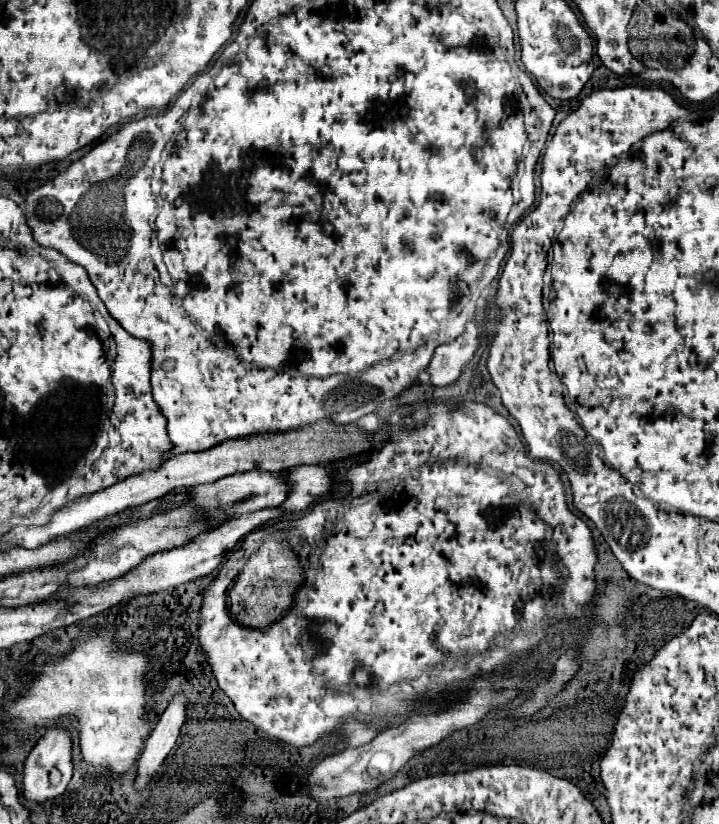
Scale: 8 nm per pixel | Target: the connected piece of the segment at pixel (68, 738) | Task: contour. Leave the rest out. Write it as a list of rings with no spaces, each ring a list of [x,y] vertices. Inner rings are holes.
[[[56,724],[46,728],[44,736],[36,742],[32,752],[24,762],[24,796],[34,802],[44,802],[48,798],[60,796],[72,778],[72,734],[68,726]]]

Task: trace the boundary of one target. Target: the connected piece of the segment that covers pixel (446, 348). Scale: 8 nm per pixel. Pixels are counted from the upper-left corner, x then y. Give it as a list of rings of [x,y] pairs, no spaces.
[[[468,324],[466,332],[450,344],[442,344],[434,350],[434,356],[426,368],[434,386],[450,386],[462,374],[462,368],[472,360],[480,346],[480,326]]]

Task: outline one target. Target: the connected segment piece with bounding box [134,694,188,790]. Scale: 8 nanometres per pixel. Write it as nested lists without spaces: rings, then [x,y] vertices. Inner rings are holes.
[[[176,694],[172,698],[172,702],[168,704],[166,712],[160,716],[150,738],[146,740],[144,752],[138,760],[138,776],[134,782],[134,786],[138,790],[148,784],[150,776],[160,768],[160,764],[164,762],[168,752],[174,748],[180,728],[186,720],[186,706],[188,706],[188,698],[184,694]]]

